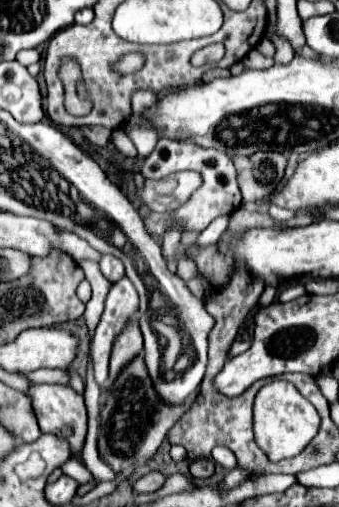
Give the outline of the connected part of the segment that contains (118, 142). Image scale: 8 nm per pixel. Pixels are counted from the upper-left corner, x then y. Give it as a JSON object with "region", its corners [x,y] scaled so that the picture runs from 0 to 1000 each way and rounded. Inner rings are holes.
{"region":[[[339,254],[333,266],[327,266],[327,278],[333,278],[339,294],[357,306],[369,306],[369,310],[404,310],[404,294],[398,294],[398,286],[386,282],[386,274],[375,270],[375,262],[363,254]]]}

